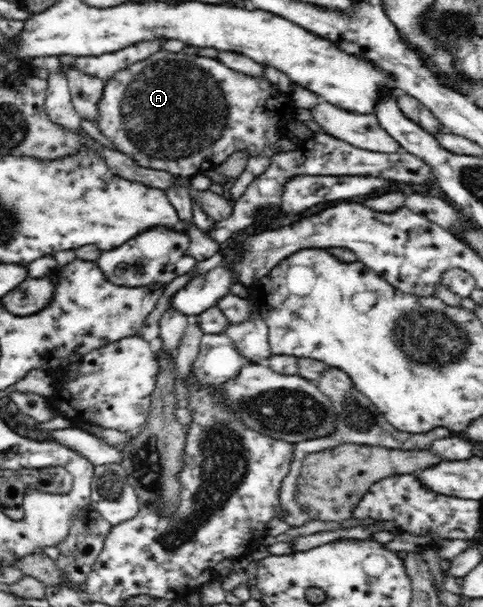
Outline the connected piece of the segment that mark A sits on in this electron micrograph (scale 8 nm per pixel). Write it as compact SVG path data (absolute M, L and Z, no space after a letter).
M159 50L157 53L151 55L151 57L147 57L143 61L137 61L137 63L129 65L129 67L125 67L125 69L119 69L115 75L111 75L105 81L103 93L101 93L101 97L99 97L97 103L98 116L94 120L95 125L99 132L110 141L113 149L126 153L137 162L137 165L143 168L161 170L188 179L191 179L194 175L204 174L206 171L213 170L219 167L219 165L223 165L235 152L247 153L248 159L263 156L263 158L269 158L269 161L273 156L284 154L287 151L280 149L280 141L286 136L288 131L287 123L291 119L295 119L294 114L296 113L296 108L288 104L280 89L265 77L255 77L254 75L235 71L225 66L225 64L216 58L199 56L198 54L189 55L184 52L173 53L165 50Z

